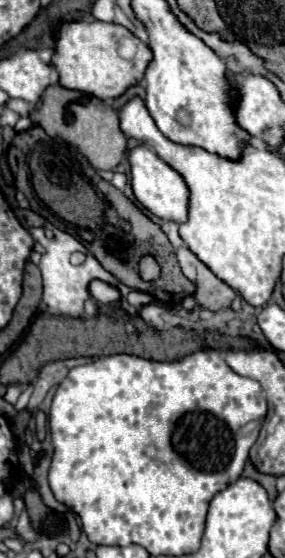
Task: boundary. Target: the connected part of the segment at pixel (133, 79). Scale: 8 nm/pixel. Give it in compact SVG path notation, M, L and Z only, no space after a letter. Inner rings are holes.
M62 23L58 31L58 47L52 59L54 67L60 73L60 85L66 89L76 89L98 99L116 99L124 95L132 85L138 85L144 79L144 67L148 67L148 59L152 59L152 51L138 37L134 37L126 27L114 23ZM122 39L130 39L136 45L136 55L132 59L124 59L118 55L118 47Z

